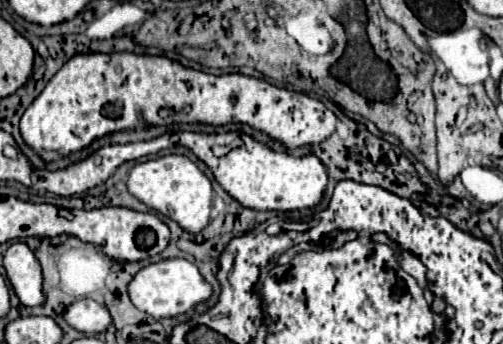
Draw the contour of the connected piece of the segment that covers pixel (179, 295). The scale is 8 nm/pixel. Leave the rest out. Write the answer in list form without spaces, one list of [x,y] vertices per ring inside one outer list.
[[[171,258],[165,262],[149,264],[143,270],[137,272],[137,276],[129,284],[129,296],[131,302],[141,310],[147,312],[153,318],[175,318],[181,314],[193,312],[197,304],[203,304],[211,298],[213,286],[201,276],[199,268],[187,260]]]

